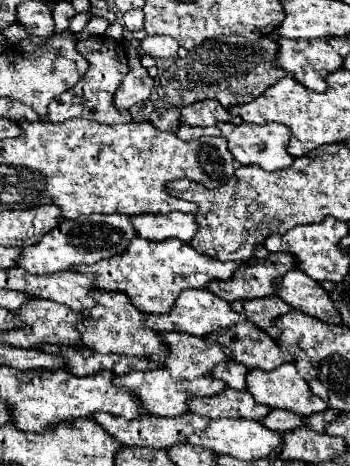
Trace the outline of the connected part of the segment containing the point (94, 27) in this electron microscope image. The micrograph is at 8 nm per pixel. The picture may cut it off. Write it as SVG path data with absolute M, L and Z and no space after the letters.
M93 17L91 23L89 23L81 33L77 33L77 39L85 39L85 37L89 37L89 35L103 35L103 33L107 31L107 27L109 27L109 21L107 21L107 19L103 19L103 17Z

